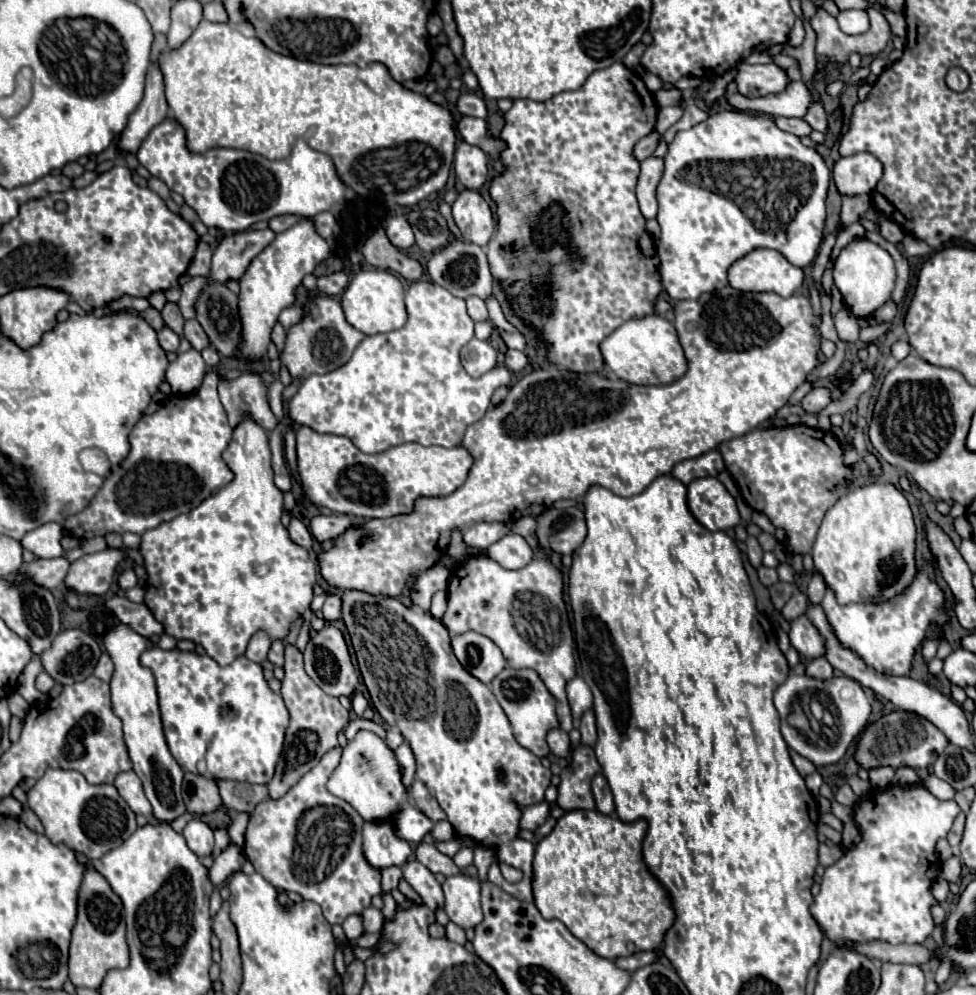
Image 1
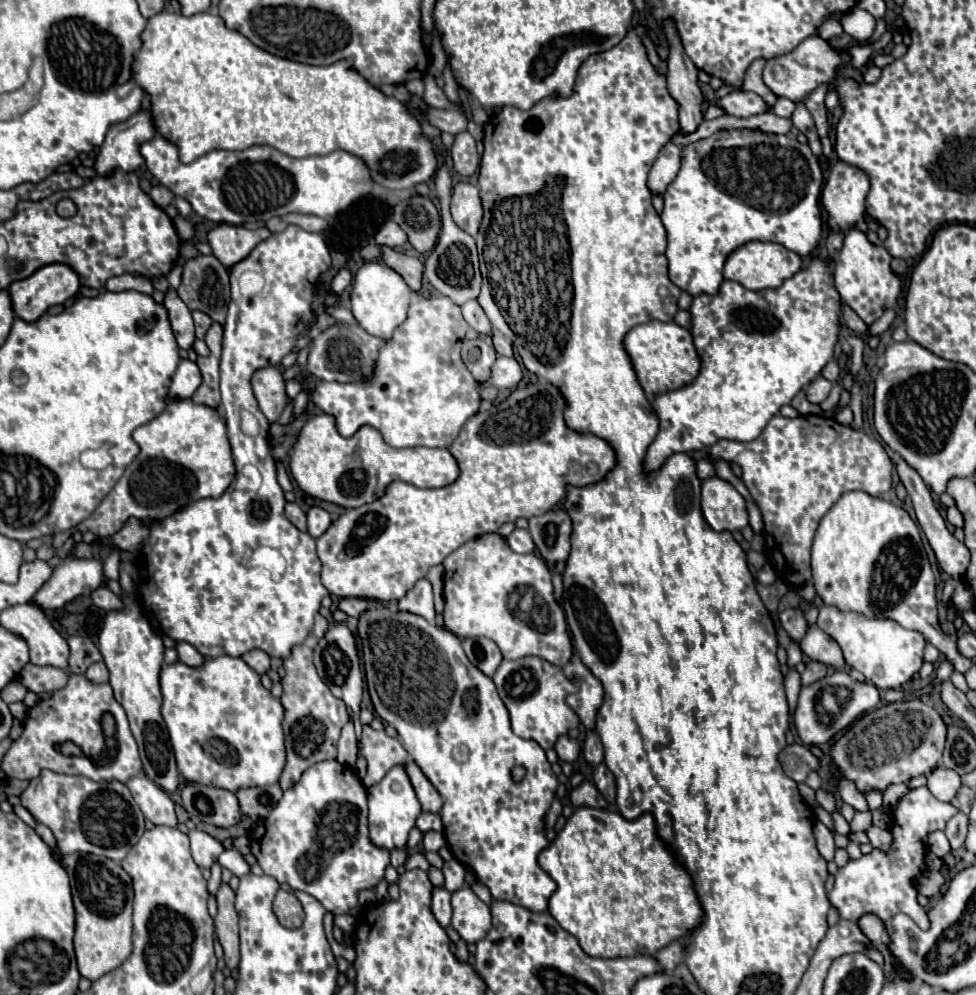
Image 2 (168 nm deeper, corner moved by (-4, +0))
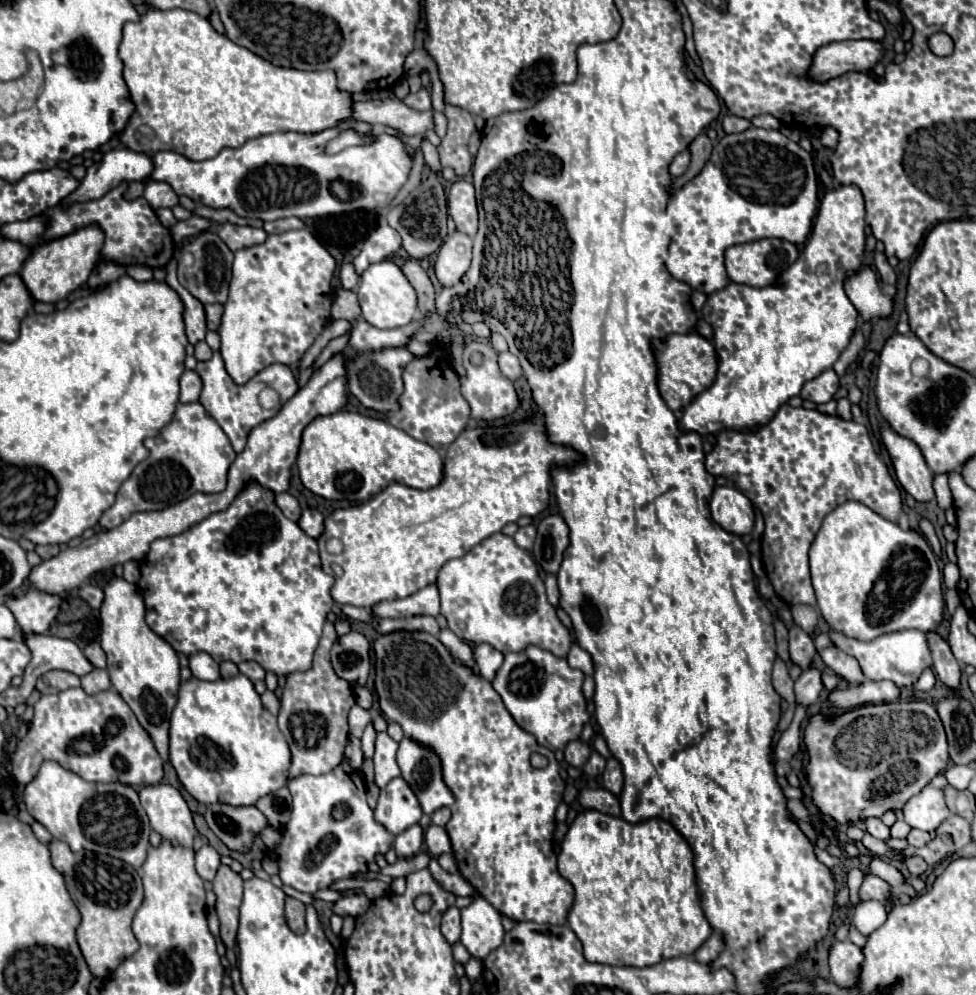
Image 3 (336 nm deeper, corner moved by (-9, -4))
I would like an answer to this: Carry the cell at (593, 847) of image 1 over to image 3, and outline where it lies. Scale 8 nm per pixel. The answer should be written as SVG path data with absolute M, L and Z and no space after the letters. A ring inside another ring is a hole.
M583 811L563 839L557 867L575 889L567 925L583 943L585 959L591 963L633 967L655 965L663 959L691 955L713 931L701 907L691 847L677 829L663 819L629 823L599 811Z

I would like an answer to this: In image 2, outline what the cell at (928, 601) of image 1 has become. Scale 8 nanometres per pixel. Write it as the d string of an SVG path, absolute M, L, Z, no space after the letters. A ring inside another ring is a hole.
M822 605L816 623L826 635L830 635L844 651L844 659L852 669L858 669L868 681L878 689L898 689L904 687L914 673L922 667L926 639L918 631L904 629L890 619L866 619L856 613L842 613L836 607Z

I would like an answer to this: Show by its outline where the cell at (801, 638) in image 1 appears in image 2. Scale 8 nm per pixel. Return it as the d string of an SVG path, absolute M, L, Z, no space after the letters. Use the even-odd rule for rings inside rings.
M818 625L808 627L808 633L804 635L800 649L804 651L804 655L808 655L812 661L820 661L824 665L832 665L836 669L846 667L846 661L842 657L842 649L840 645L828 637Z

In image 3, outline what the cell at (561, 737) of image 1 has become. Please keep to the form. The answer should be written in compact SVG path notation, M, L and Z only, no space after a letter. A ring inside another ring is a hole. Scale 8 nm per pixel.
M577 739L577 741L571 741L571 743L565 747L565 761L567 761L569 765L573 765L573 767L583 767L583 763L585 763L587 757L589 757L589 753L591 753L589 743Z

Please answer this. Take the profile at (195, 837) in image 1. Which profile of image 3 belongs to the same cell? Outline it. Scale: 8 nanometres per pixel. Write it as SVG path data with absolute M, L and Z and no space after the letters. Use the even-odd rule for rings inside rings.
M205 843L205 845L197 851L197 855L195 855L195 869L197 869L197 873L199 873L205 881L213 881L213 877L215 877L219 865L221 865L221 855L219 855L209 843Z

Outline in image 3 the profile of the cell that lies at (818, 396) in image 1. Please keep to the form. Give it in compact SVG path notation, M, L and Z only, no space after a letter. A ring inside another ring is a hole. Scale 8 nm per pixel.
M827 369L815 381L807 381L807 385L803 385L801 399L809 399L809 401L813 401L817 405L829 403L833 399L833 395L835 395L837 387L839 387L839 379L837 379L835 371Z

